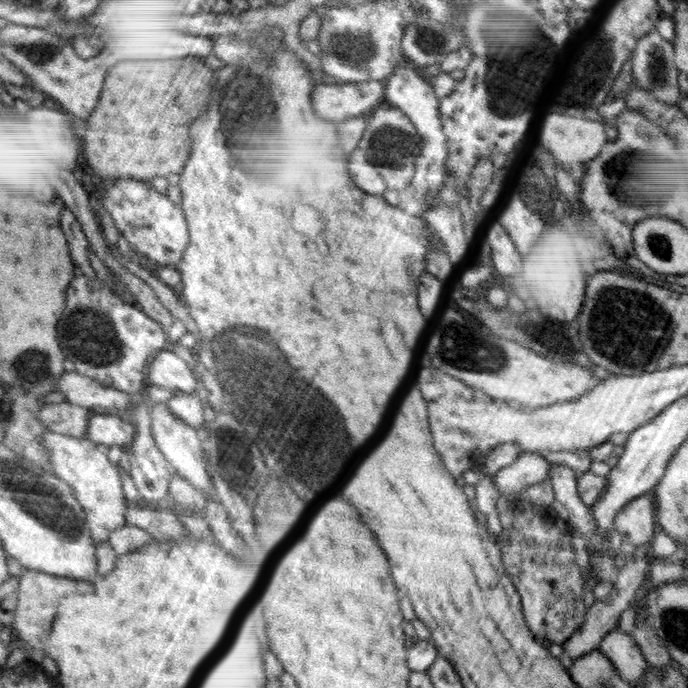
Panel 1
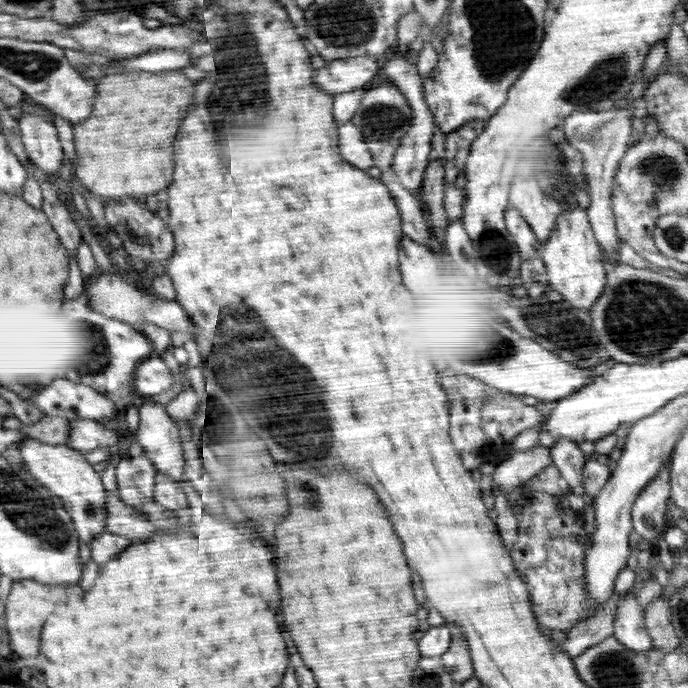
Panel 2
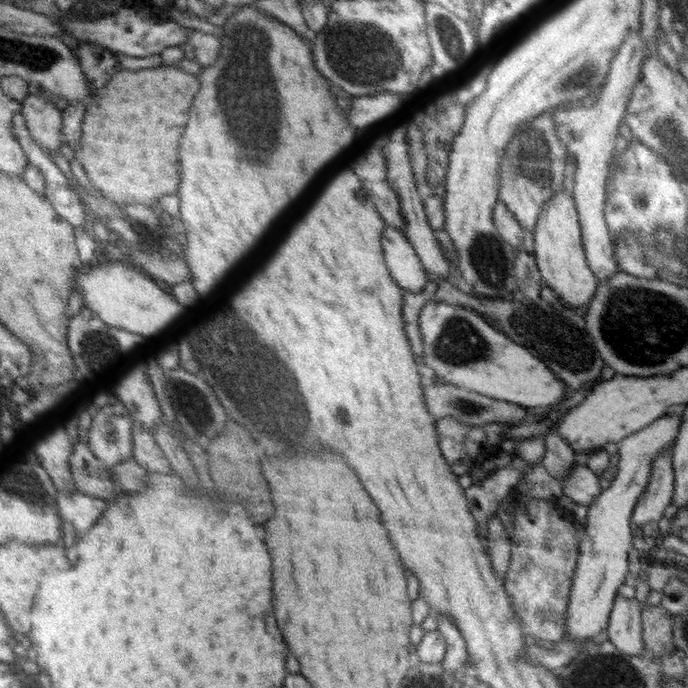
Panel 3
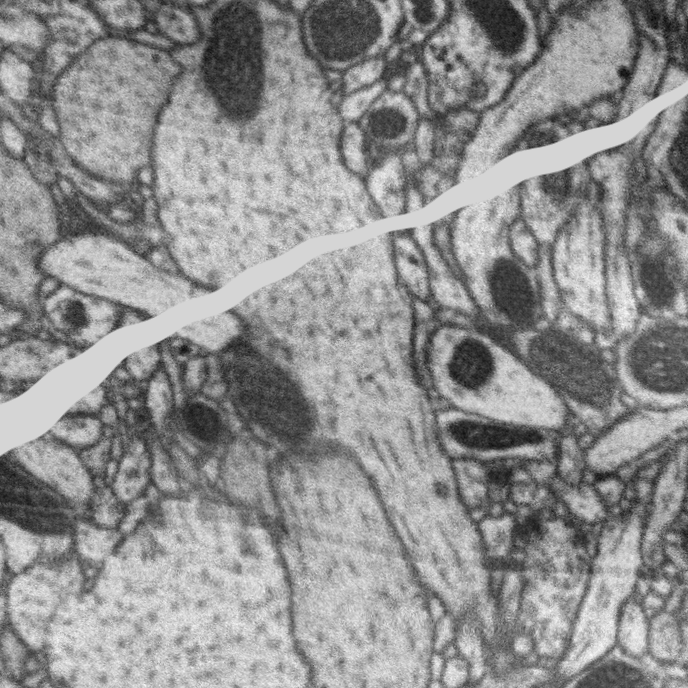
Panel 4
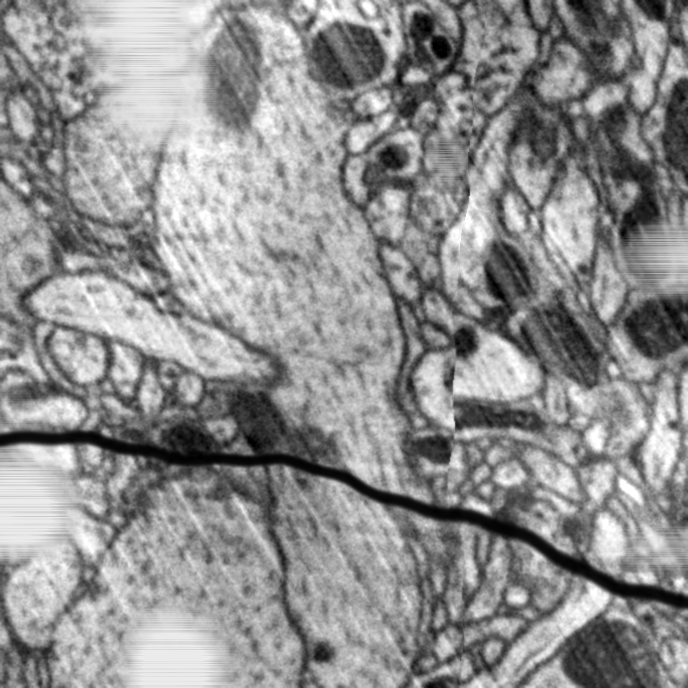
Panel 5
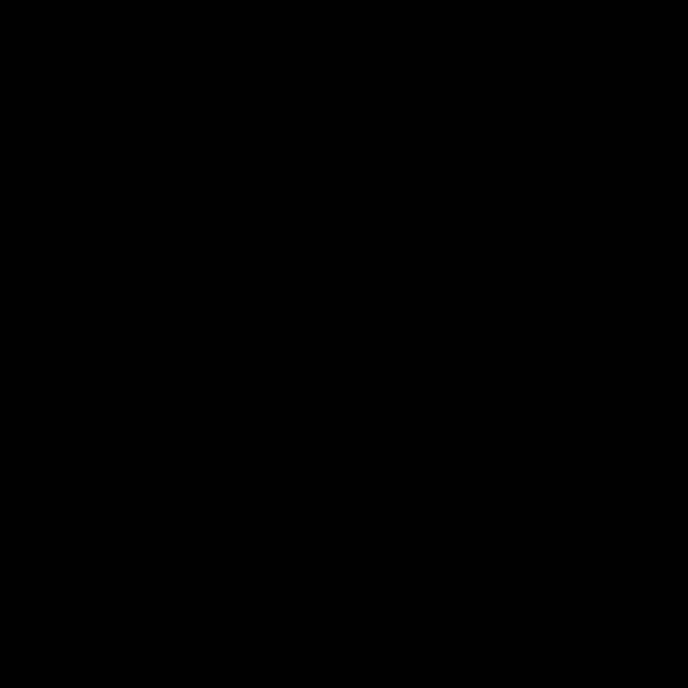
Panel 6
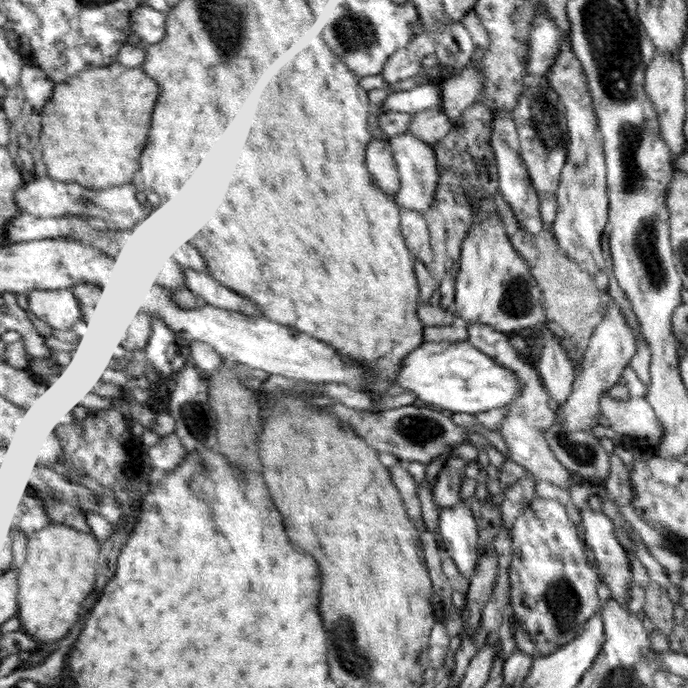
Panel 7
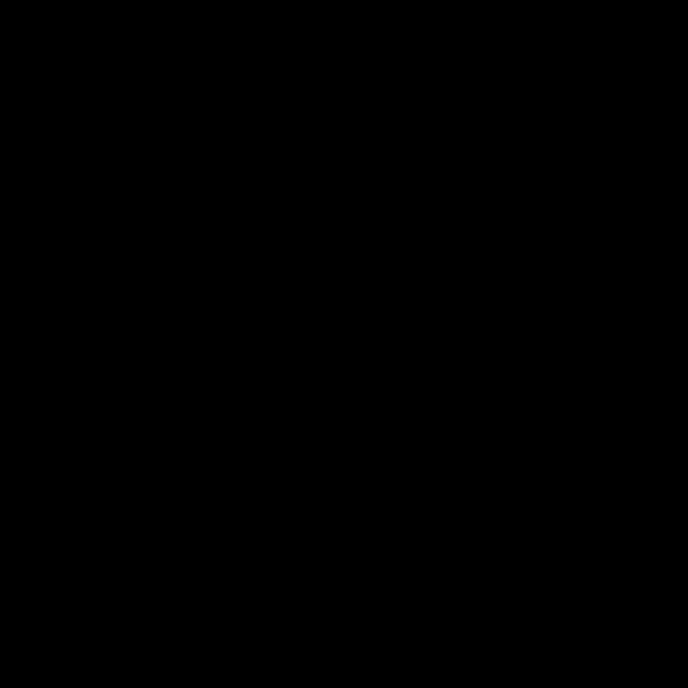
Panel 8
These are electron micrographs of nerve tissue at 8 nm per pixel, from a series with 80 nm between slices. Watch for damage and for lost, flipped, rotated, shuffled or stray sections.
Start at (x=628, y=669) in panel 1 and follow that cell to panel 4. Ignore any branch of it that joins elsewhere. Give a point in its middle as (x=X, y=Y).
(x=633, y=633)

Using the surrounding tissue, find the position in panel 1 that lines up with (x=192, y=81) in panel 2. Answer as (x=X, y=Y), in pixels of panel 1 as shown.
(x=198, y=69)

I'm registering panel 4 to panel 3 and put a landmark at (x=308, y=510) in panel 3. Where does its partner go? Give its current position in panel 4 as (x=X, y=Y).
(x=325, y=537)

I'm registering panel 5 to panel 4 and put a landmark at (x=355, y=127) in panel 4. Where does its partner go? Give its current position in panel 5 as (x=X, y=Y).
(x=356, y=160)

